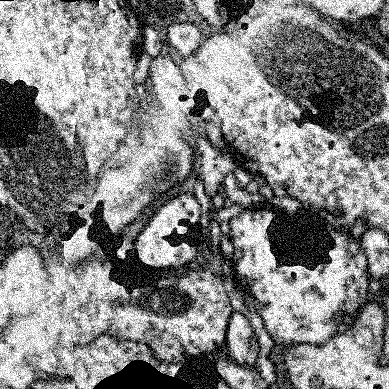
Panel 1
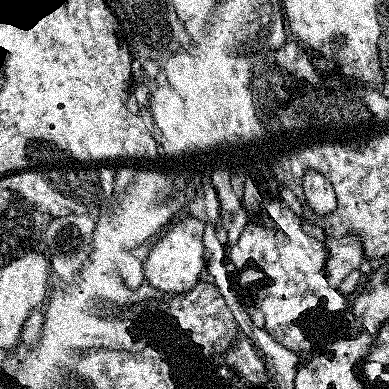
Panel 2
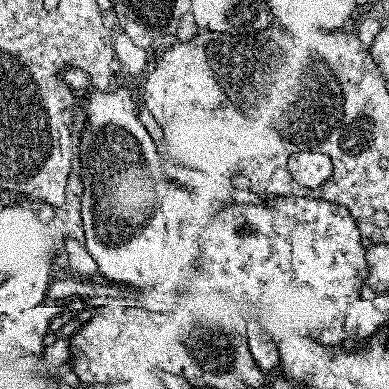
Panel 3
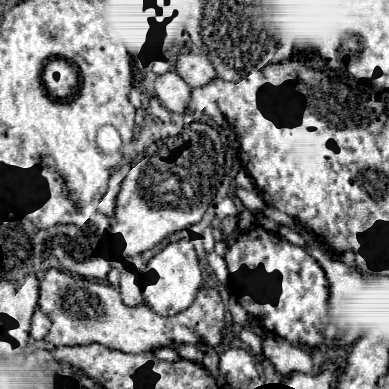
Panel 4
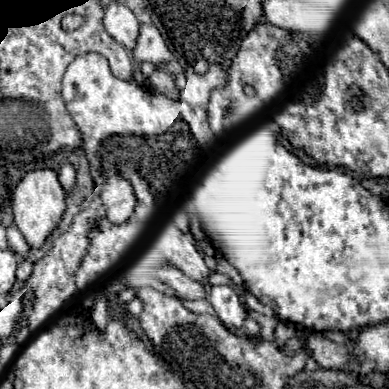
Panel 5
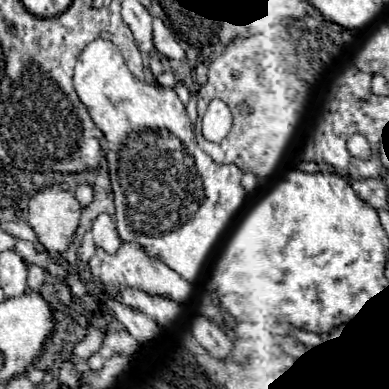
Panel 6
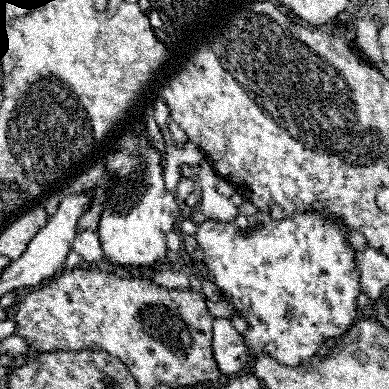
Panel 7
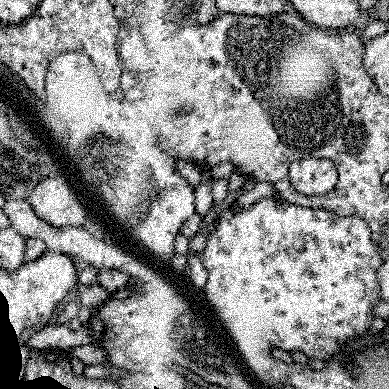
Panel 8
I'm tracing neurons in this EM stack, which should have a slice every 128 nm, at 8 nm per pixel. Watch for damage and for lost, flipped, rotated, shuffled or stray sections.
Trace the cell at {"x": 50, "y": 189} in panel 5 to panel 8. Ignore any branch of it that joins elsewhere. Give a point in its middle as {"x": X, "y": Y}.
{"x": 59, "y": 199}

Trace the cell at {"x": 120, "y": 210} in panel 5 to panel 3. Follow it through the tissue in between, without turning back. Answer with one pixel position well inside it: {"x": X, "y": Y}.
{"x": 80, "y": 258}

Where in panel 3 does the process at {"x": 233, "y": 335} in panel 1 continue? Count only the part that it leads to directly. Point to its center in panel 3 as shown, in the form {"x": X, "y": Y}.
{"x": 263, "y": 350}

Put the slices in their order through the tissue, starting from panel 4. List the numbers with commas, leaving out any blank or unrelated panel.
4, 2, 1, 7, 3, 8, 6, 5

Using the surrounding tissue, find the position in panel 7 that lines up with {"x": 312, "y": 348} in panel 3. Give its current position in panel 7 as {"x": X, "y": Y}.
{"x": 279, "y": 349}

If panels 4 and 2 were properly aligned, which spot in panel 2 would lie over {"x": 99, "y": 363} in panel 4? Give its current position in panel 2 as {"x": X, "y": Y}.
{"x": 103, "y": 359}

